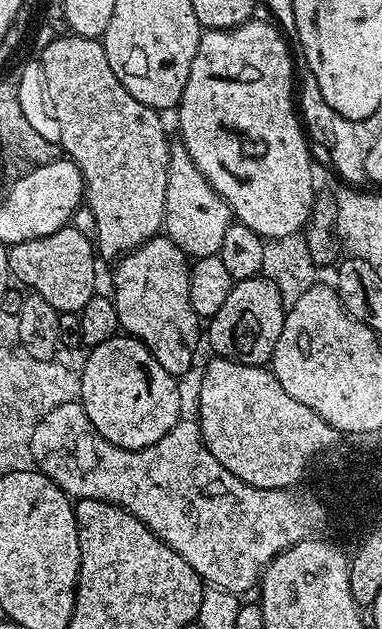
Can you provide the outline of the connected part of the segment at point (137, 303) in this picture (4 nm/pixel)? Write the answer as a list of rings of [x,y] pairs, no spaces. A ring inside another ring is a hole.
[[[166,236],[150,238],[129,253],[123,255],[114,263],[115,266],[115,294],[113,301],[117,308],[119,324],[124,335],[143,342],[153,352],[157,364],[165,368],[165,372],[182,376],[195,362],[195,349],[201,342],[201,319],[197,312],[193,312],[193,304],[189,304],[189,276],[191,268],[186,254],[173,244]]]

